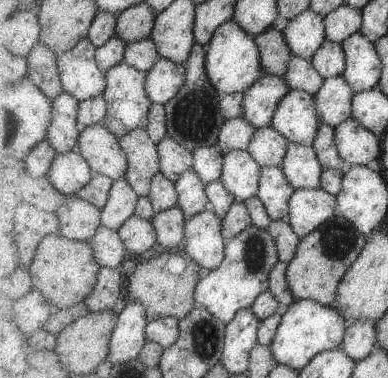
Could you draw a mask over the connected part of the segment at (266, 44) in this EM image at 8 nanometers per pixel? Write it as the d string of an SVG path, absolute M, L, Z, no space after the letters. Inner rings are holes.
M235 18L221 24L207 47L206 64L212 84L223 96L243 93L256 84L265 74L284 77L294 56L284 29L267 28L260 34L248 32Z

